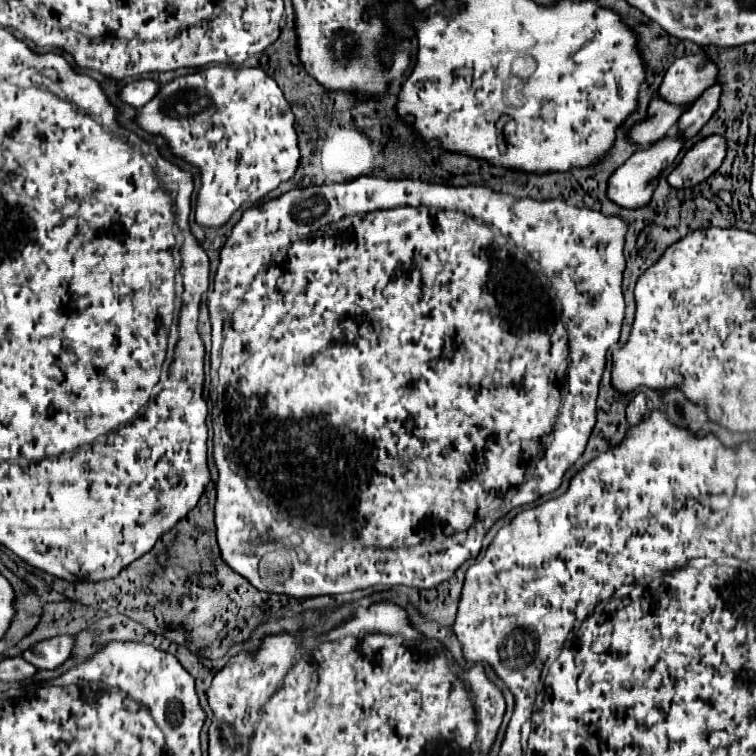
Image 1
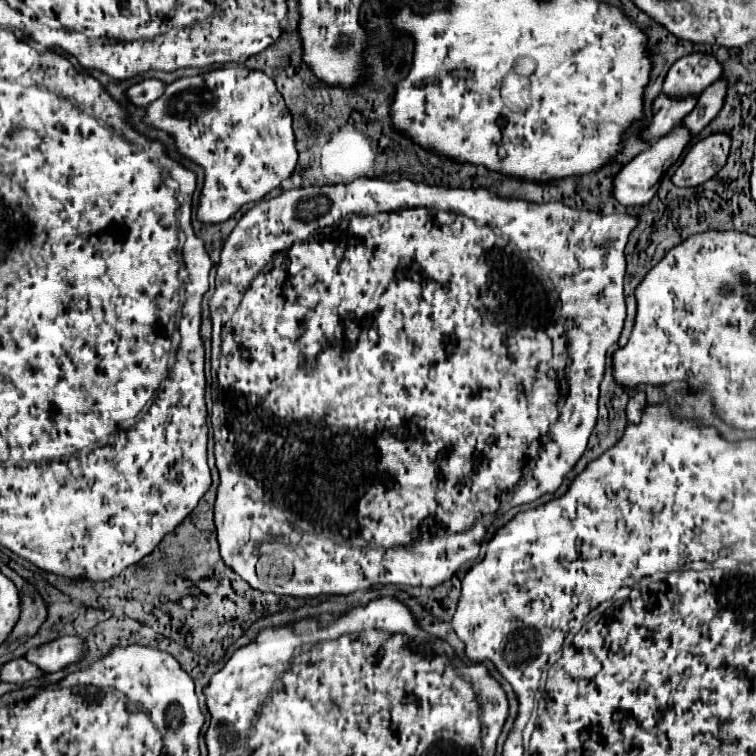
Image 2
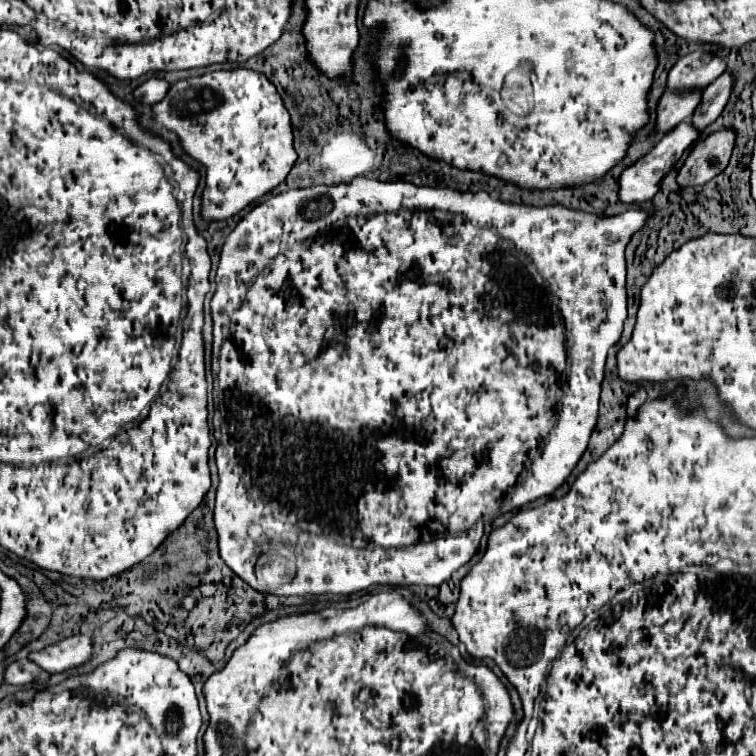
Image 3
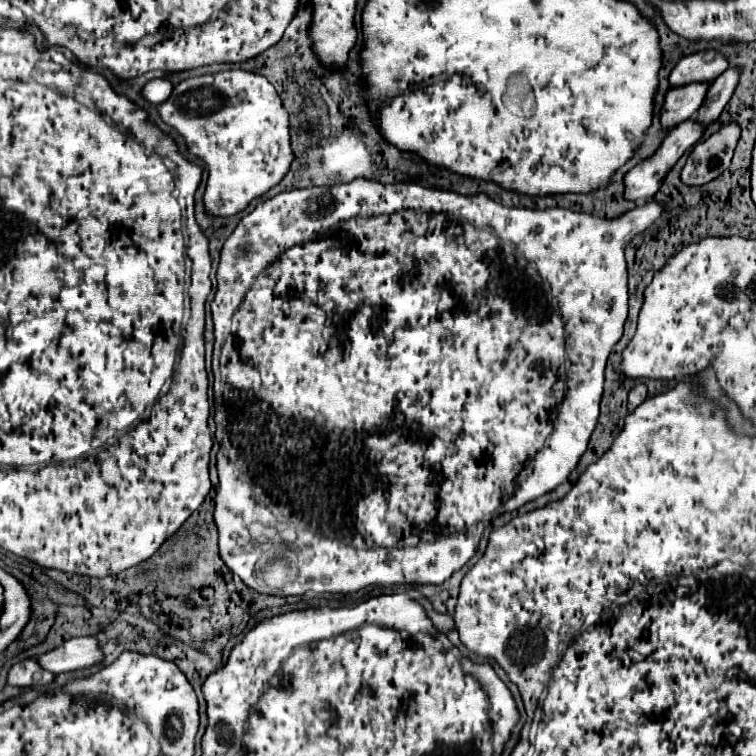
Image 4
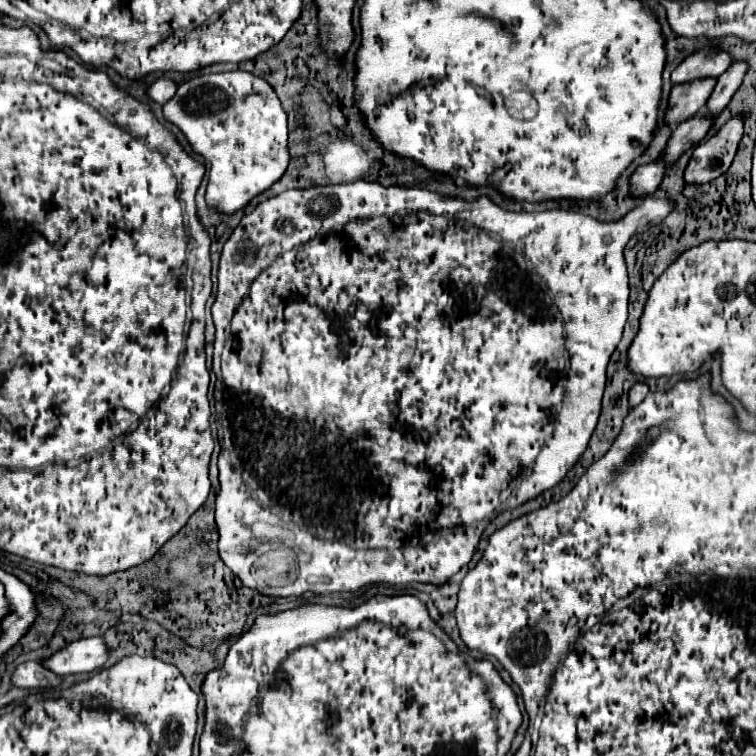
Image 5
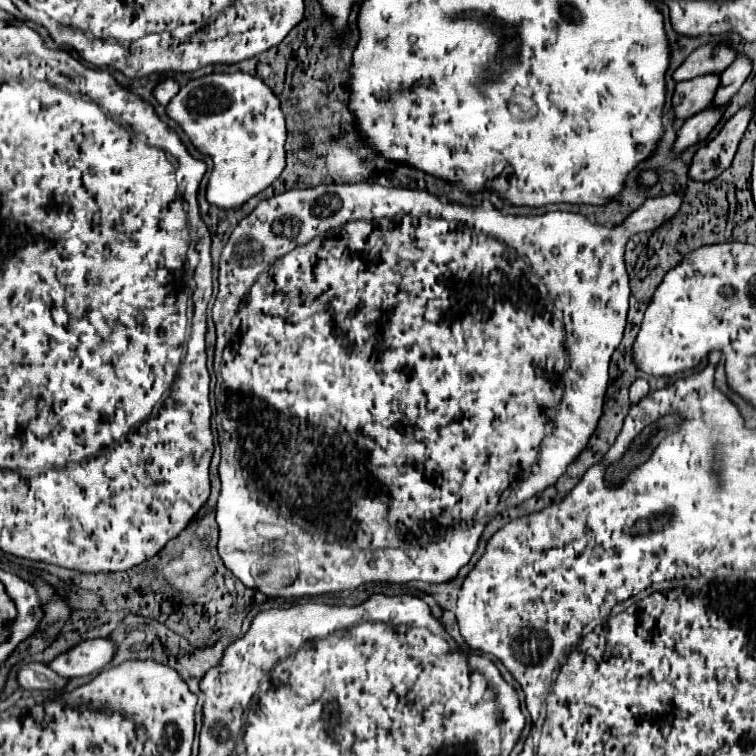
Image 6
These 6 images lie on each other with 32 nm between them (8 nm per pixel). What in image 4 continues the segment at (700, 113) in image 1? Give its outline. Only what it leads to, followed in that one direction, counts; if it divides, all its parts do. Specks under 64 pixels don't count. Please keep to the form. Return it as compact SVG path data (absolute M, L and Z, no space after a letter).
M734 66L734 68L728 68L724 74L720 74L712 82L712 88L708 92L708 100L704 100L704 106L696 112L698 122L710 124L720 116L720 112L724 110L724 106L728 104L728 100L732 98L734 90L740 82L740 74L742 74L742 68Z

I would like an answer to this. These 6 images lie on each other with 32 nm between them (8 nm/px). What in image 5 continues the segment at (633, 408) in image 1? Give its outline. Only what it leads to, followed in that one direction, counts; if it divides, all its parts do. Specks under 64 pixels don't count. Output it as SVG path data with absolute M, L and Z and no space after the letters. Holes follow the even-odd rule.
M636 382L634 388L630 388L630 406L640 404L646 394L648 394L648 386L644 382ZM636 386L640 386L640 388L636 388Z

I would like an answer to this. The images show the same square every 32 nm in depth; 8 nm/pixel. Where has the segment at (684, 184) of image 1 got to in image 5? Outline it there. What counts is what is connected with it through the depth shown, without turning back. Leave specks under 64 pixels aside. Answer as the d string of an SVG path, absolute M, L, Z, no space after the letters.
M736 114L720 128L716 136L712 136L704 144L698 144L684 172L686 182L706 184L724 174L732 164L742 134L744 134L744 114L740 116Z

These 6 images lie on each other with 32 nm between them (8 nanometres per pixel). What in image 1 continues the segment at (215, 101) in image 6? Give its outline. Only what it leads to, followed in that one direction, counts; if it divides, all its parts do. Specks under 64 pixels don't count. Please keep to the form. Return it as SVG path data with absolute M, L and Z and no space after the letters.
M210 65L198 74L180 76L164 84L158 96L140 110L138 124L164 136L176 156L200 168L202 188L196 202L196 222L200 226L222 226L244 202L258 202L280 182L290 180L300 160L292 110L276 82L259 67Z

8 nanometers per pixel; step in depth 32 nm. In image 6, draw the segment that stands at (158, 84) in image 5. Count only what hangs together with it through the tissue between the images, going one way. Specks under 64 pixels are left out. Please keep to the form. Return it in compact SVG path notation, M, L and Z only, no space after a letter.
M168 78L168 80L164 80L164 82L160 82L160 84L156 86L154 96L156 96L156 100L158 100L162 106L166 106L168 100L172 100L172 98L178 94L178 90L180 90L180 84L178 84L176 80Z

